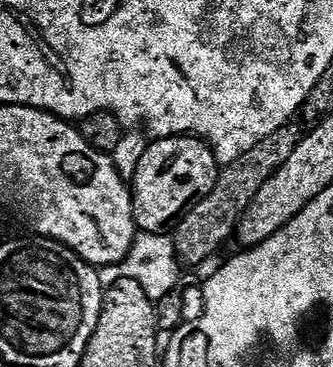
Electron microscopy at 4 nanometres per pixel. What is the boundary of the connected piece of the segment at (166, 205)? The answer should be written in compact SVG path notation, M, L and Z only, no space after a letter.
M178 135L175 137L160 137L149 142L146 153L138 165L138 173L130 181L132 216L136 219L137 228L141 232L167 232L173 224L188 214L195 203L199 203L200 200L205 199L212 192L217 181L216 154L204 142L203 138Z

